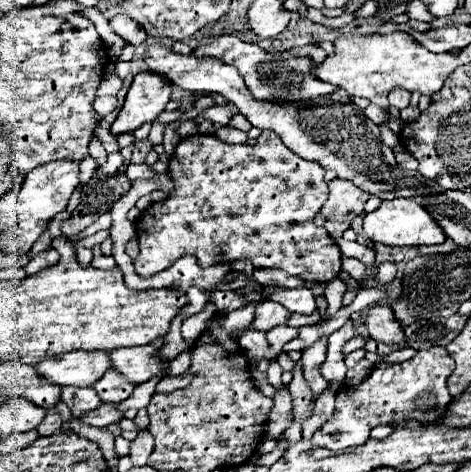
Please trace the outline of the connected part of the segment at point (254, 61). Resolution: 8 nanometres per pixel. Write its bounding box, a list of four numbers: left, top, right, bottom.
[191,34,335,104]

